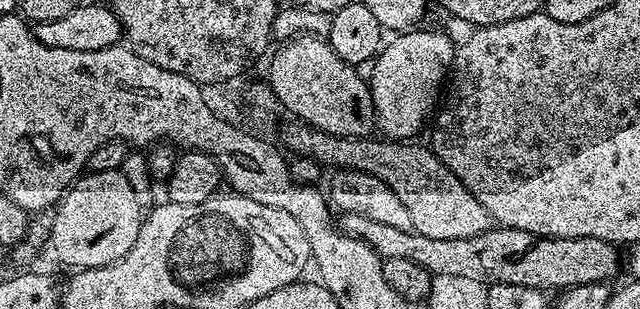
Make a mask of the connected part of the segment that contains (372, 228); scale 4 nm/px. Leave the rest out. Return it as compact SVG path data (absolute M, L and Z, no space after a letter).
M356 210L340 214L337 226L349 237L365 241L365 245L369 245L369 249L373 249L382 260L405 257L405 261L421 265L432 276L449 274L453 277L465 277L471 285L504 283L525 285L544 293L563 293L571 287L614 280L619 267L621 271L620 248L597 237L551 239L548 235L534 235L521 229L495 225L491 230L479 233L477 237L441 241L418 235L415 231L397 229L394 225L384 225L382 221L369 221L369 217L361 217Z

